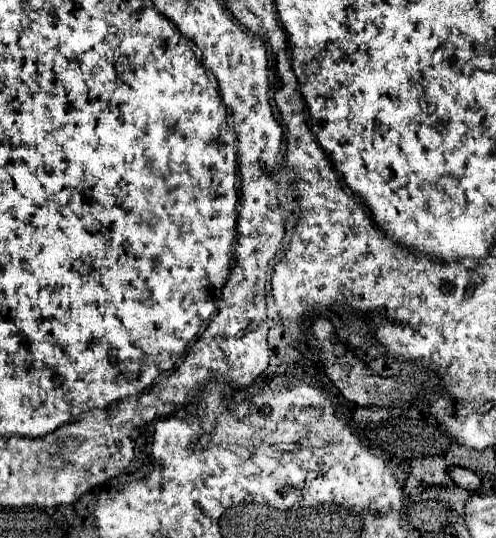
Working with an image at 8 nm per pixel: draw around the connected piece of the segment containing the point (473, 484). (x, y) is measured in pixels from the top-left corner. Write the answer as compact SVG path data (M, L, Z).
M448 467L448 475L462 489L468 489L468 491L480 489L480 477L474 471L468 471L464 467Z

